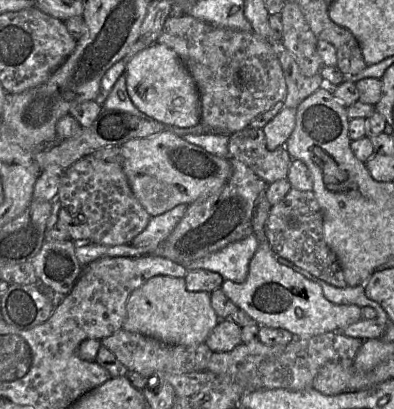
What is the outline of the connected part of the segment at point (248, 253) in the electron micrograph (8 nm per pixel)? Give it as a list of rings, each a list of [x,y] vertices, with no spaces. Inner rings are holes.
[[[255,235],[233,242],[223,249],[204,258],[190,262],[186,268],[201,269],[220,274],[224,280],[244,283],[247,279],[249,263],[255,255],[259,241]]]

